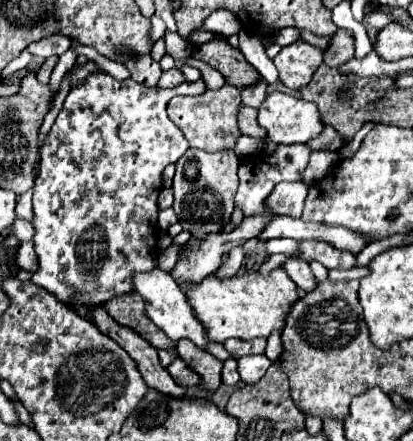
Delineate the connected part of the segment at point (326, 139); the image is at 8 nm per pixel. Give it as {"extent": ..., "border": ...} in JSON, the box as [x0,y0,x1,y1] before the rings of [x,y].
{"extent":[308,127,346,151],"border":[[[324,127],[324,131],[316,137],[316,139],[312,139],[312,143],[308,143],[308,147],[312,149],[312,151],[316,151],[316,149],[328,149],[328,151],[338,151],[342,145],[346,145],[346,139],[342,139],[332,127]]]}

